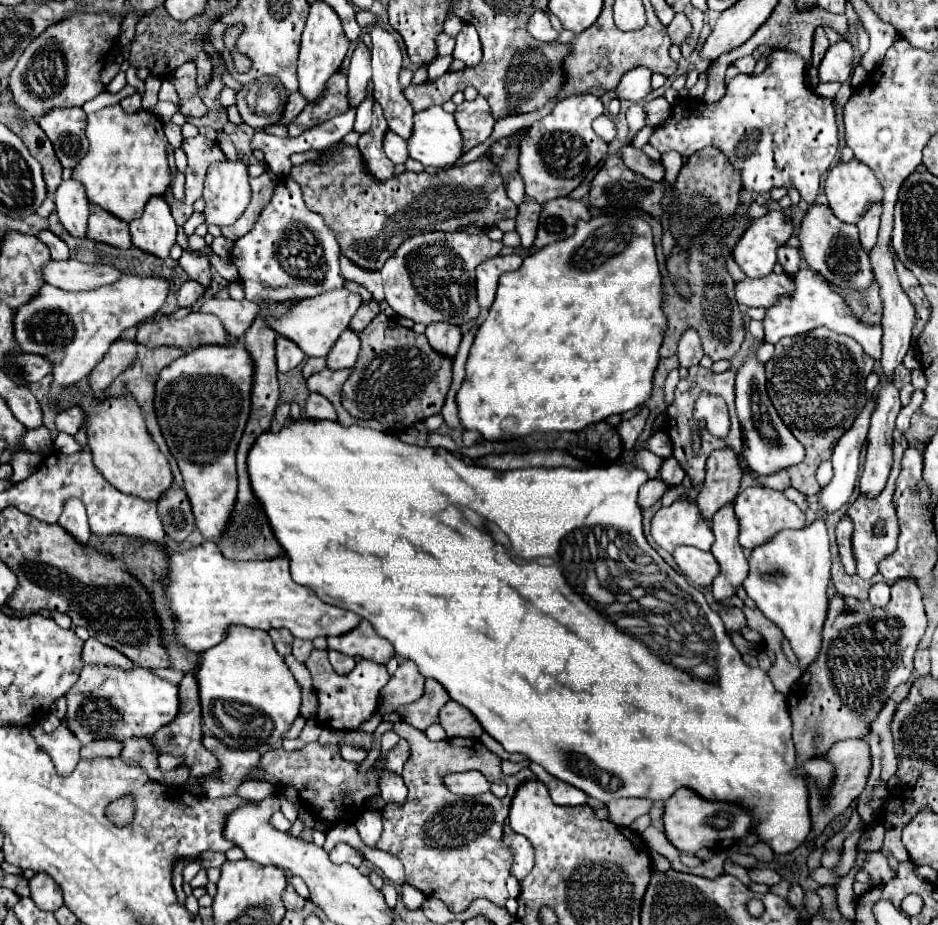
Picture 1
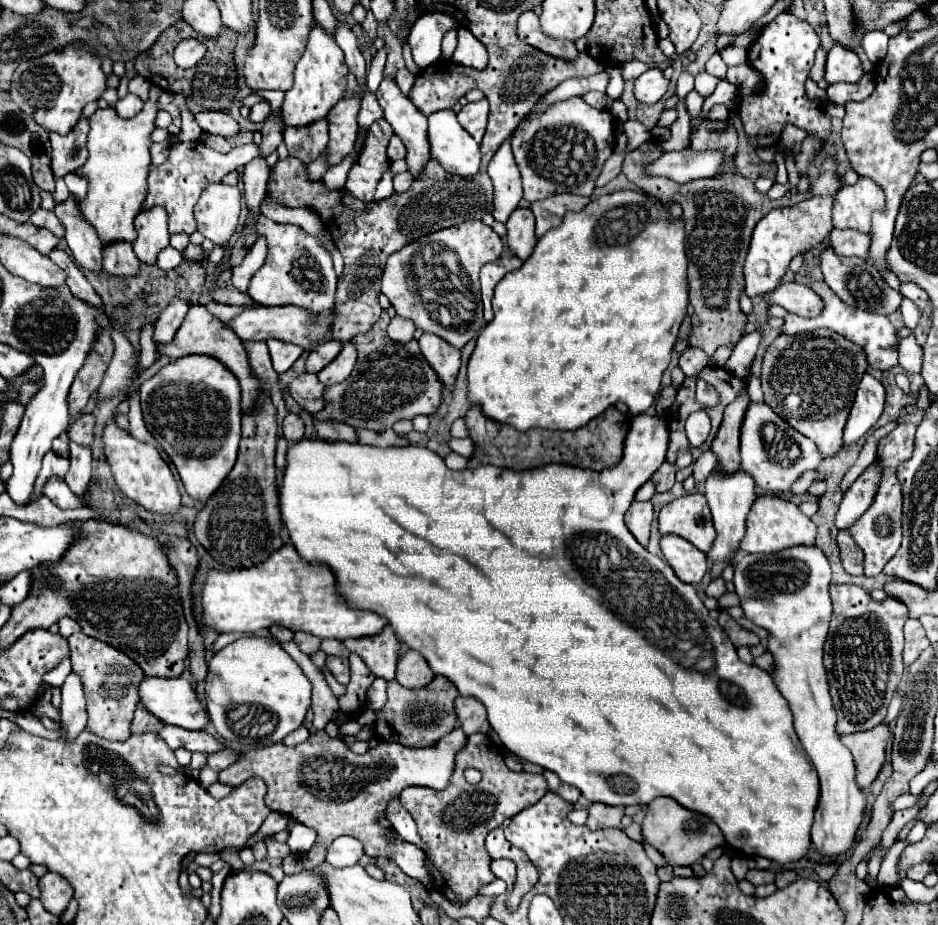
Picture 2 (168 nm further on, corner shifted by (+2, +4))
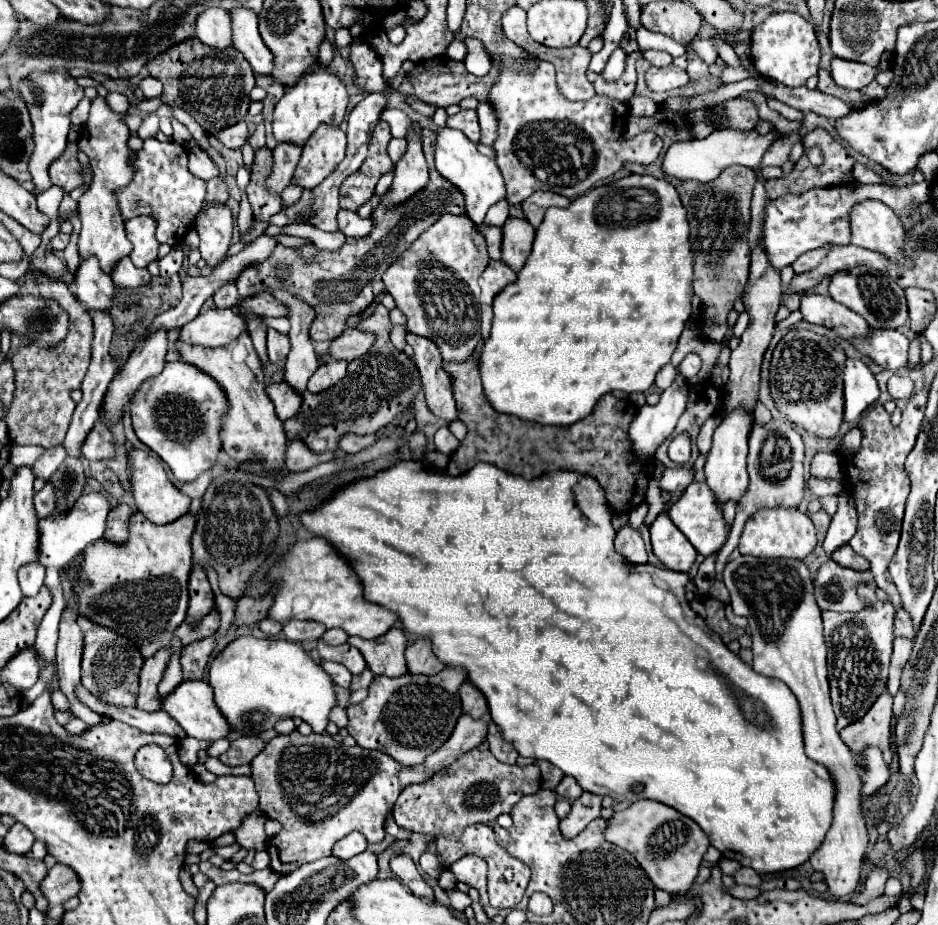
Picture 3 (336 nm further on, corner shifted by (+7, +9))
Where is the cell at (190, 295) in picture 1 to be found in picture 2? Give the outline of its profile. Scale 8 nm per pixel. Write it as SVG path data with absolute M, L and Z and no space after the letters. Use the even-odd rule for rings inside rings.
M173 299L167 305L167 309L159 315L159 319L155 323L155 329L153 329L153 341L157 345L167 345L175 337L177 329L183 323L183 317L185 317L187 309L189 309L189 303L181 301L181 299Z

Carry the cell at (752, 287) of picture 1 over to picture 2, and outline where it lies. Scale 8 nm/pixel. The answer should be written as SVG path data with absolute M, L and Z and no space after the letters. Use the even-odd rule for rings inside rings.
M795 281L783 283L777 289L765 293L765 301L769 305L781 305L799 317L815 317L821 313L821 297L817 297L817 293L813 293L813 289L807 285Z

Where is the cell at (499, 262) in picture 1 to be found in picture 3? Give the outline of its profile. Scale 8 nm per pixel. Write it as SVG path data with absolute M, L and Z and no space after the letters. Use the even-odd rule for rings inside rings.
M492 260L482 276L478 278L482 294L480 294L480 312L482 312L482 336L488 338L492 324L492 300L494 296L512 280L516 280L516 272L502 260Z

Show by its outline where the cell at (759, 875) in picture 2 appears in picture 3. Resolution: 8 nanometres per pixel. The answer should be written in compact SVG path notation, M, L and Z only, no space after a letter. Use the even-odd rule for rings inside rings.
M740 868L734 874L734 880L736 880L736 884L746 884L746 886L760 886L760 882L762 882L760 874L752 868Z

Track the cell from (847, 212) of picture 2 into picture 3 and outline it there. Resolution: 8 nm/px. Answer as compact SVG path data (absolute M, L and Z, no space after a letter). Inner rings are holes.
M860 200L854 204L850 210L850 230L852 244L904 262L898 254L904 242L904 226L892 208L880 200Z

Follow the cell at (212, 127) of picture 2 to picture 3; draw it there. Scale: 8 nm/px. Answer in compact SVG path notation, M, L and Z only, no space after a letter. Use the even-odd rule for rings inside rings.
M236 122L234 126L216 130L214 136L228 148L242 148L248 140L248 126L246 126L246 122Z

